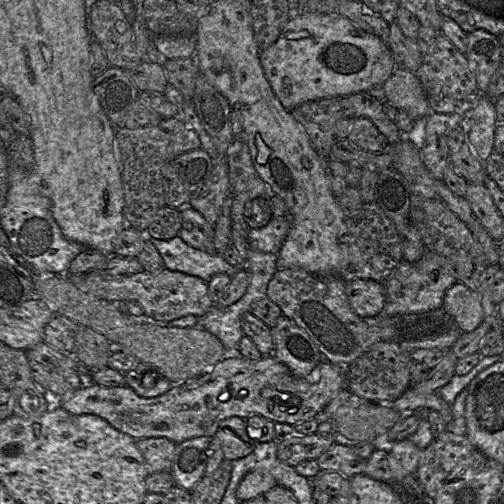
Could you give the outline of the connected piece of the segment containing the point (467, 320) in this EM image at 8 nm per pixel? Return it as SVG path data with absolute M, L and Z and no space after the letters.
M456 282L446 291L442 308L452 317L462 333L473 331L484 320L479 295L461 282Z

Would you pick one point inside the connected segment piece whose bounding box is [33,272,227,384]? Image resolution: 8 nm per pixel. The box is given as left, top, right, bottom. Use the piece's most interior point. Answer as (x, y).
(178, 354)

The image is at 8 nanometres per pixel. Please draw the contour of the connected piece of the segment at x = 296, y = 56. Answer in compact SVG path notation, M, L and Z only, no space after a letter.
M302 13L291 17L277 41L260 52L259 59L274 94L288 111L307 101L345 97L383 86L397 68L388 45L378 36L363 31L346 17L322 13Z

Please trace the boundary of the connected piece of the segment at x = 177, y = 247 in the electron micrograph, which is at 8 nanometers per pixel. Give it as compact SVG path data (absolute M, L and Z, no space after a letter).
M179 236L170 240L150 238L160 253L165 268L209 282L218 273L233 277L242 267L230 265L222 254L209 254L188 245Z

